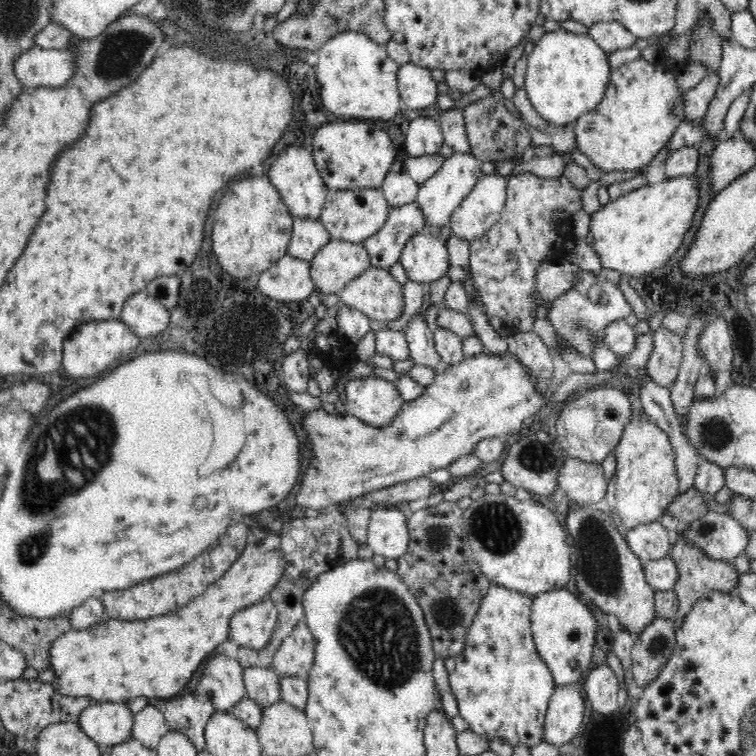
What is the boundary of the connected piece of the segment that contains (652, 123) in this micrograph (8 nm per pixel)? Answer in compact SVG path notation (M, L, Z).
M639 56L611 69L603 99L574 122L579 151L604 173L637 171L645 167L668 143L680 122L685 120L684 95L677 92L675 79L685 67L684 62L678 64L678 68L670 67L661 58L649 64Z

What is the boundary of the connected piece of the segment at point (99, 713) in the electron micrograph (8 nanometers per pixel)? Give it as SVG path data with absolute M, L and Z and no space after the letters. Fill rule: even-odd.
M104 702L86 707L78 724L96 744L107 748L132 737L134 715L126 703Z

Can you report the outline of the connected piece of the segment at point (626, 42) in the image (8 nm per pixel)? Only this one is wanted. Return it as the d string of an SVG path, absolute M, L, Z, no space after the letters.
M603 21L596 23L588 28L589 35L603 48L608 54L615 50L632 47L637 41L636 36L627 31L619 22Z

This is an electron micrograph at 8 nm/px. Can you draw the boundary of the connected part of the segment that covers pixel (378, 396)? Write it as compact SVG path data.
M375 375L346 381L345 392L347 414L374 428L386 428L405 403L393 382Z

